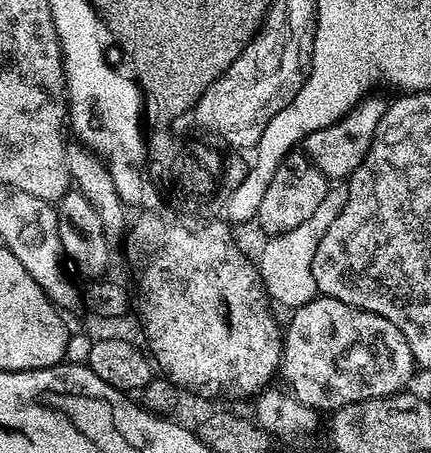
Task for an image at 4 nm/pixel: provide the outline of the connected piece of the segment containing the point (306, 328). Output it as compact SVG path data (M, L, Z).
M320 294L303 307L292 309L290 316L293 317L289 328L287 324L283 332L279 376L289 383L288 391L293 399L303 406L316 408L321 414L332 414L343 406L393 396L410 387L409 379L415 371L411 346L407 346L407 338L403 338L399 326L387 322L387 318Z

